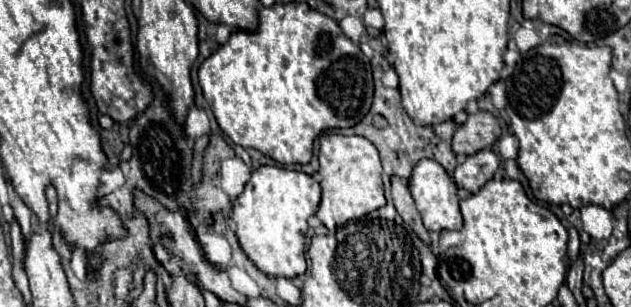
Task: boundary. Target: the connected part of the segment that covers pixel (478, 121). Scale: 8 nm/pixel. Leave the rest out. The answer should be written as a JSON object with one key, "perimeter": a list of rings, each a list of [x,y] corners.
{"perimeter":[[[478,110],[476,114],[470,114],[468,120],[456,130],[452,150],[454,154],[470,156],[476,154],[478,150],[492,146],[498,138],[500,138],[498,120],[490,112]]]}

